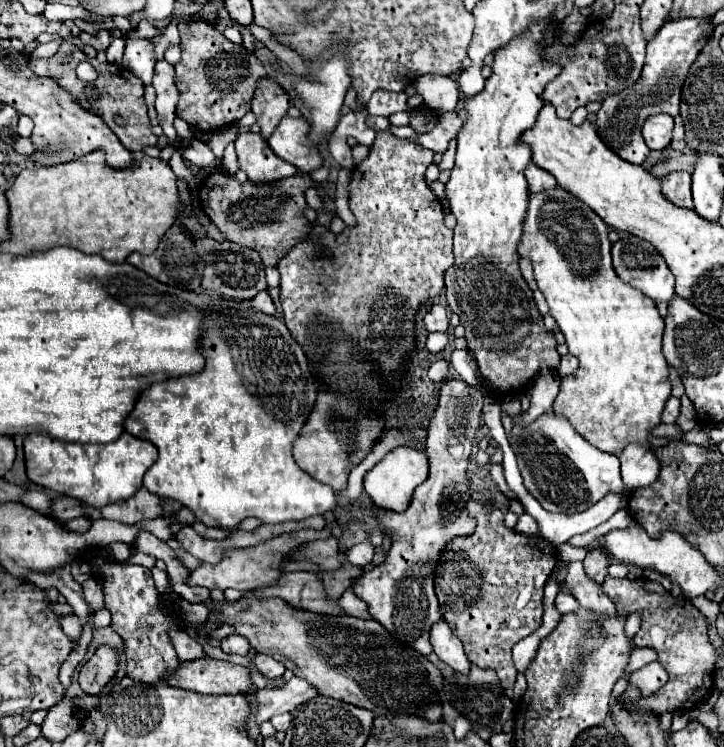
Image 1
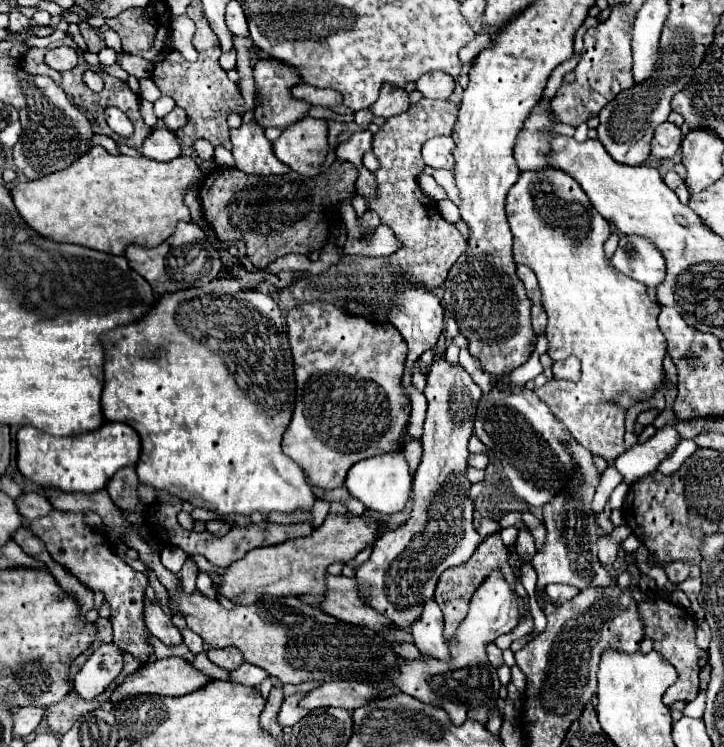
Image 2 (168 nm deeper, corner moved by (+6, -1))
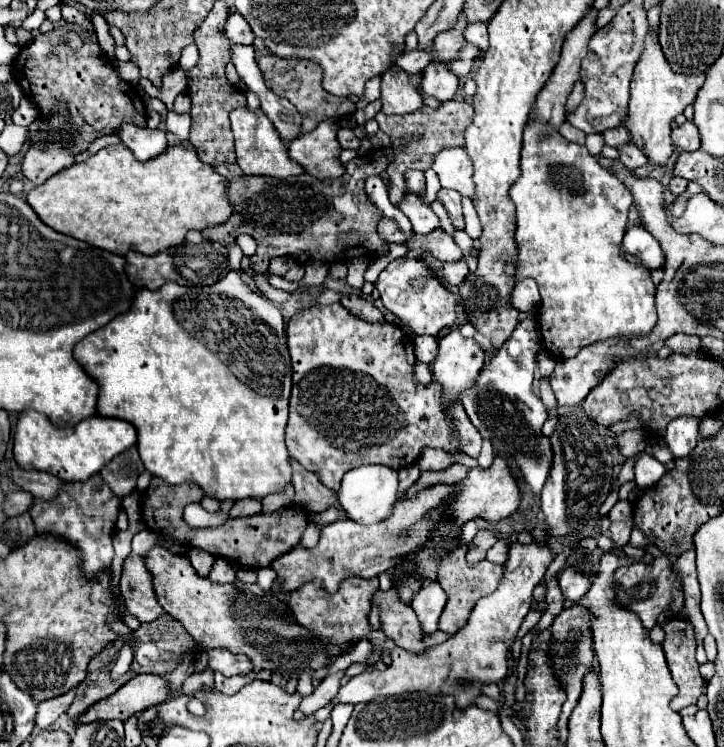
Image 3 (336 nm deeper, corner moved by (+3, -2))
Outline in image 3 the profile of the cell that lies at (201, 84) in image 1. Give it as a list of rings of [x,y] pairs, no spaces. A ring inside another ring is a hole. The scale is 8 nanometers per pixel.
[[[217,1],[205,21],[195,29],[193,37],[199,49],[199,61],[195,67],[187,69],[187,91],[185,95],[191,99],[191,135],[189,143],[195,147],[199,159],[207,165],[217,163],[233,163],[235,161],[235,147],[233,147],[233,135],[229,127],[229,113],[237,107],[245,107],[245,95],[235,89],[227,77],[225,77],[225,65],[229,63],[229,51],[227,51],[227,37],[223,35],[225,21],[229,17],[229,7],[225,1]]]

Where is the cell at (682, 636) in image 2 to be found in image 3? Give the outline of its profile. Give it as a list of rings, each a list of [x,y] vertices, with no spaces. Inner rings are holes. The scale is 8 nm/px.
[[[673,617],[669,621],[663,621],[661,629],[665,631],[665,641],[661,645],[663,645],[665,657],[667,657],[667,665],[679,687],[677,697],[671,699],[671,709],[681,711],[689,705],[695,705],[699,695],[703,693],[705,679],[701,677],[699,663],[695,661],[697,641],[695,641],[693,625],[685,617]],[[677,621],[681,621],[681,623],[677,623]],[[683,621],[687,627],[677,629],[683,625]]]

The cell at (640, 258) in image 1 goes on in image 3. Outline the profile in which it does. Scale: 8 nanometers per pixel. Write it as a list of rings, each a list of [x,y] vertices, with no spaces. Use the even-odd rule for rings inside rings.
[[[633,225],[625,231],[623,251],[633,257],[639,257],[641,265],[649,271],[661,269],[665,263],[665,255],[663,255],[659,241],[639,225]]]

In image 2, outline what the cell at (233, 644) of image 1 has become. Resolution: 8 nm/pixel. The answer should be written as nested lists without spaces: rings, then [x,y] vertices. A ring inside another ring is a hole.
[[[232,646],[230,648],[222,648],[222,650],[210,648],[208,650],[208,658],[210,658],[210,662],[214,662],[216,666],[220,666],[220,668],[224,668],[228,672],[236,670],[236,666],[240,666],[244,662],[244,656],[240,654],[240,650],[232,648]]]

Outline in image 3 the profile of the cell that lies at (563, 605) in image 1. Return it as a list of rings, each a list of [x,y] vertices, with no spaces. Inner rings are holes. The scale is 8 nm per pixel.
[[[565,569],[559,575],[559,587],[561,587],[561,593],[565,599],[577,603],[587,593],[587,589],[591,587],[591,581],[585,575],[575,575],[575,571]]]

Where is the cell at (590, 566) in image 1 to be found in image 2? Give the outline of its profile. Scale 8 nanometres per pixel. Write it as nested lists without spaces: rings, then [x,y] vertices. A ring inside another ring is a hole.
[[[616,528],[612,530],[612,534],[606,534],[606,536],[600,536],[598,540],[598,558],[602,564],[612,564],[618,556],[618,550],[620,550],[620,544],[630,536],[630,528]]]

